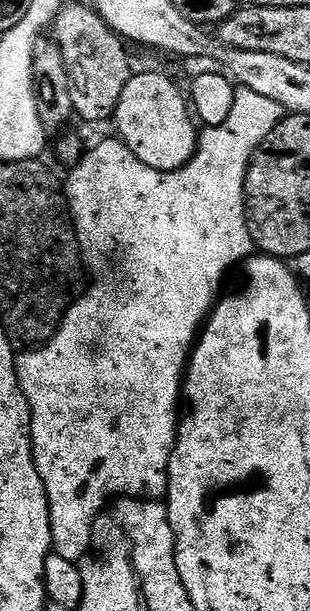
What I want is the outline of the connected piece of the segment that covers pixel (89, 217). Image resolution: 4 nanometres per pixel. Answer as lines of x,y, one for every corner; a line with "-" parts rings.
239,88
234,95
232,103
232,115
228,115
228,119
222,125
216,125
207,128
205,132
198,138
198,148
194,150
194,155
190,161
182,169
174,169
171,173
164,171
156,171
152,167
148,167
144,163
140,163
140,159
136,159
136,155
132,155
130,148
126,146
121,139
113,139
114,141
102,141
95,147
94,153
87,152
83,160
79,161
77,166
69,170
70,173
70,189
68,185
68,212
71,218
76,219
76,232
78,235
78,244
84,250
84,269
87,274
94,273
94,289
90,289
86,293
86,297
79,296
75,304
71,305
68,312
62,316
61,326
54,332
52,340
47,341
41,347
31,348
29,351
22,351
17,354
16,364
18,366
18,382
22,388
23,395
28,399
30,404
30,442
34,445
34,462
36,463
36,471
40,471
40,479
44,483
44,491
48,495
48,503
50,504
50,522
52,523
52,549
53,552
59,553
64,559
78,563
85,558
90,548
90,530
94,528
94,521
98,518
98,514
106,508
111,499
119,497
141,497
143,499
162,499
166,496
166,469
170,465
170,456
174,451
174,440
178,438
178,422
180,420
180,398
182,397
182,382
186,371
186,362
190,359
190,354
196,344
196,338
206,320
210,315
210,310
214,308
219,300
220,294
223,292
222,280
226,277
226,272
233,265
245,262
247,258
255,252
256,246
252,235
248,231
248,223
246,222
246,169
250,166
250,157
254,153
258,145
270,132
278,125
284,116
283,109
274,103
272,99
264,99
264,95
258,95
256,91

